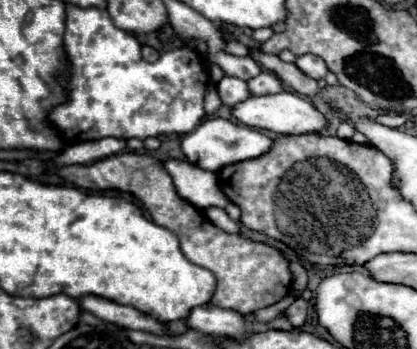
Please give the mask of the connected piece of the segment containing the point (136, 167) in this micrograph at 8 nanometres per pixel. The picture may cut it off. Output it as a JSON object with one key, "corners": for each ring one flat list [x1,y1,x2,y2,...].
{"corners":[[128,152,128,154,114,154,108,158,102,158,94,164,72,164,72,166,52,164,50,172,86,190,132,192,146,206,146,210,150,212,152,220,158,226,172,230,180,238,184,256,190,262,210,270,216,276,218,286,210,300,214,306,248,314,248,312,266,308,274,302,280,302,290,292,292,274,288,268,288,260,268,244,248,240,240,234,226,234,224,230,216,228,204,216,202,210,194,208,190,202,182,200,174,192,174,184,160,160,146,154,142,156,142,154]]}

